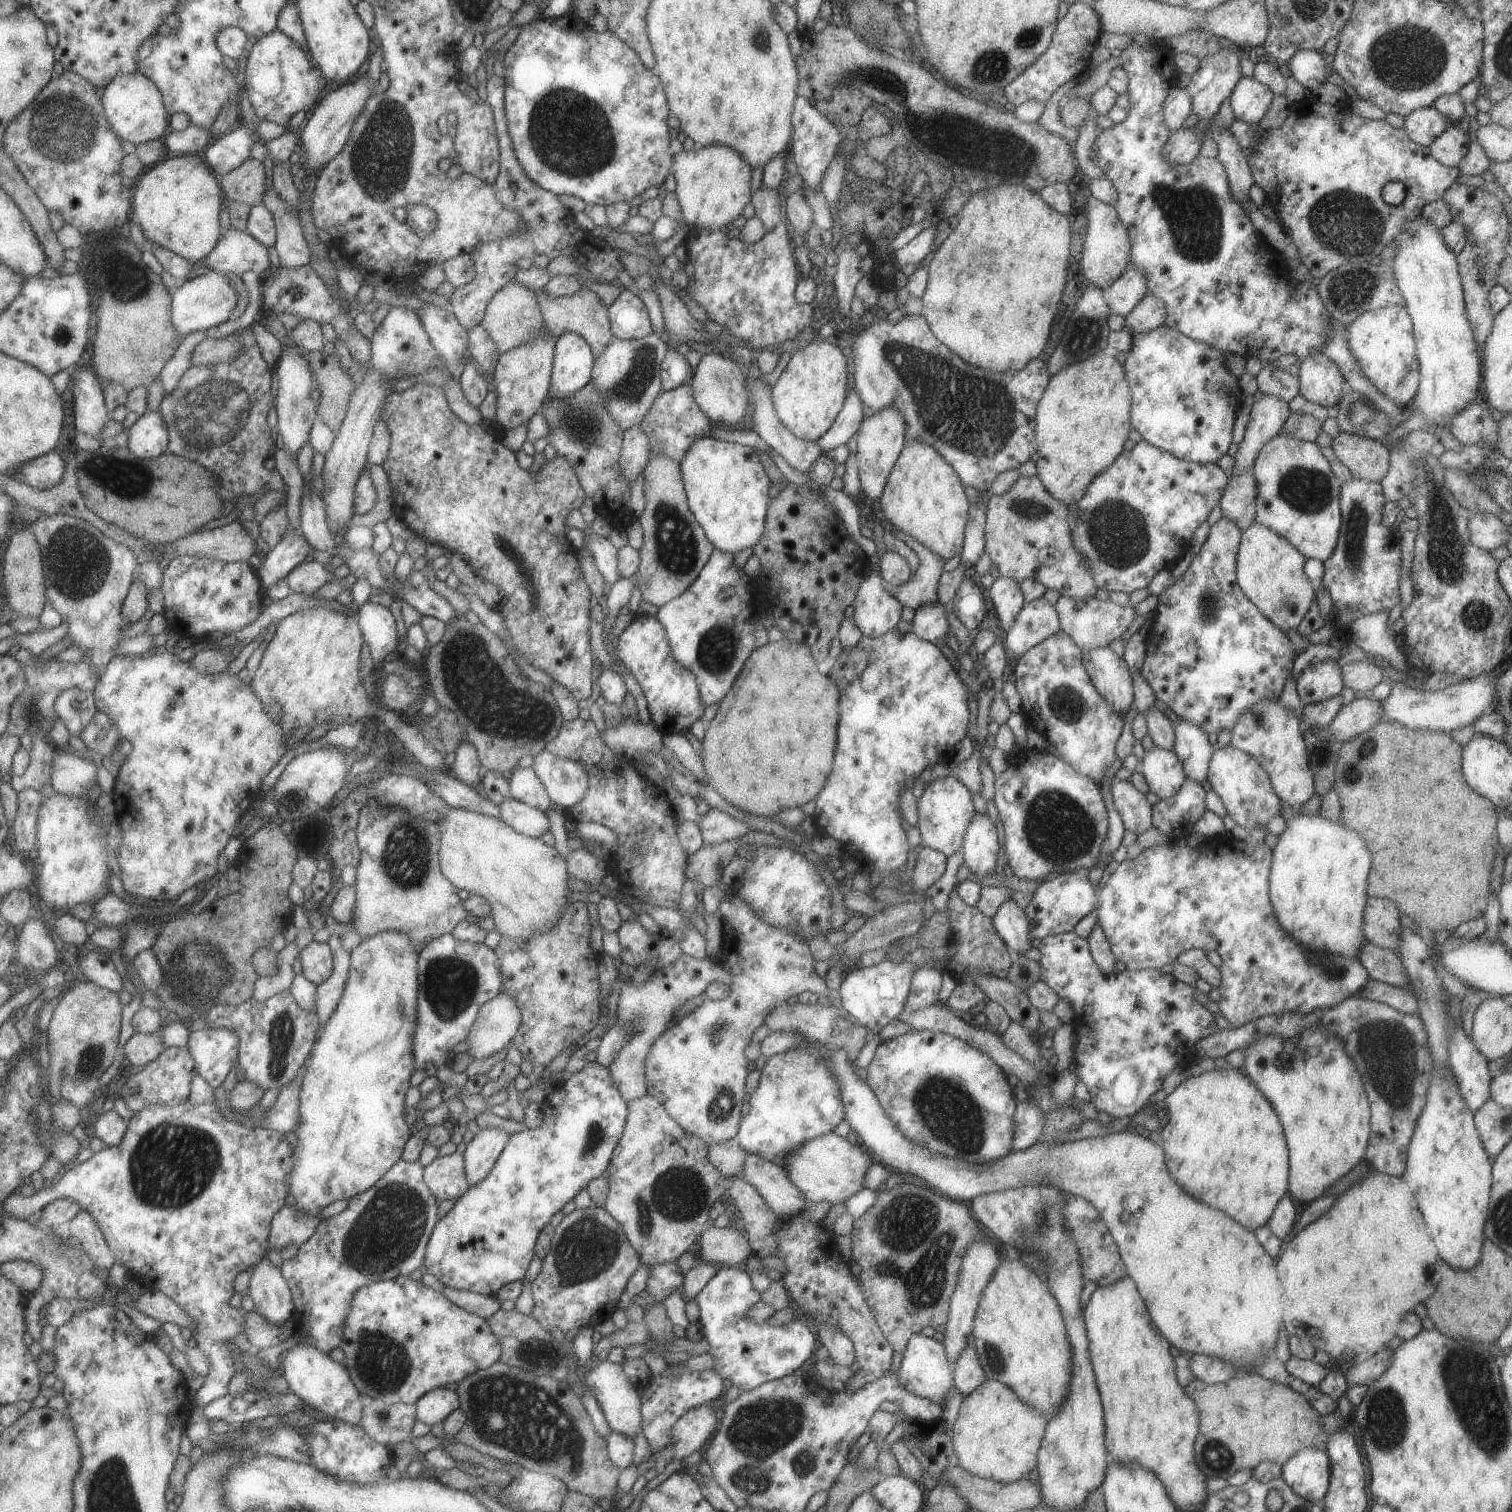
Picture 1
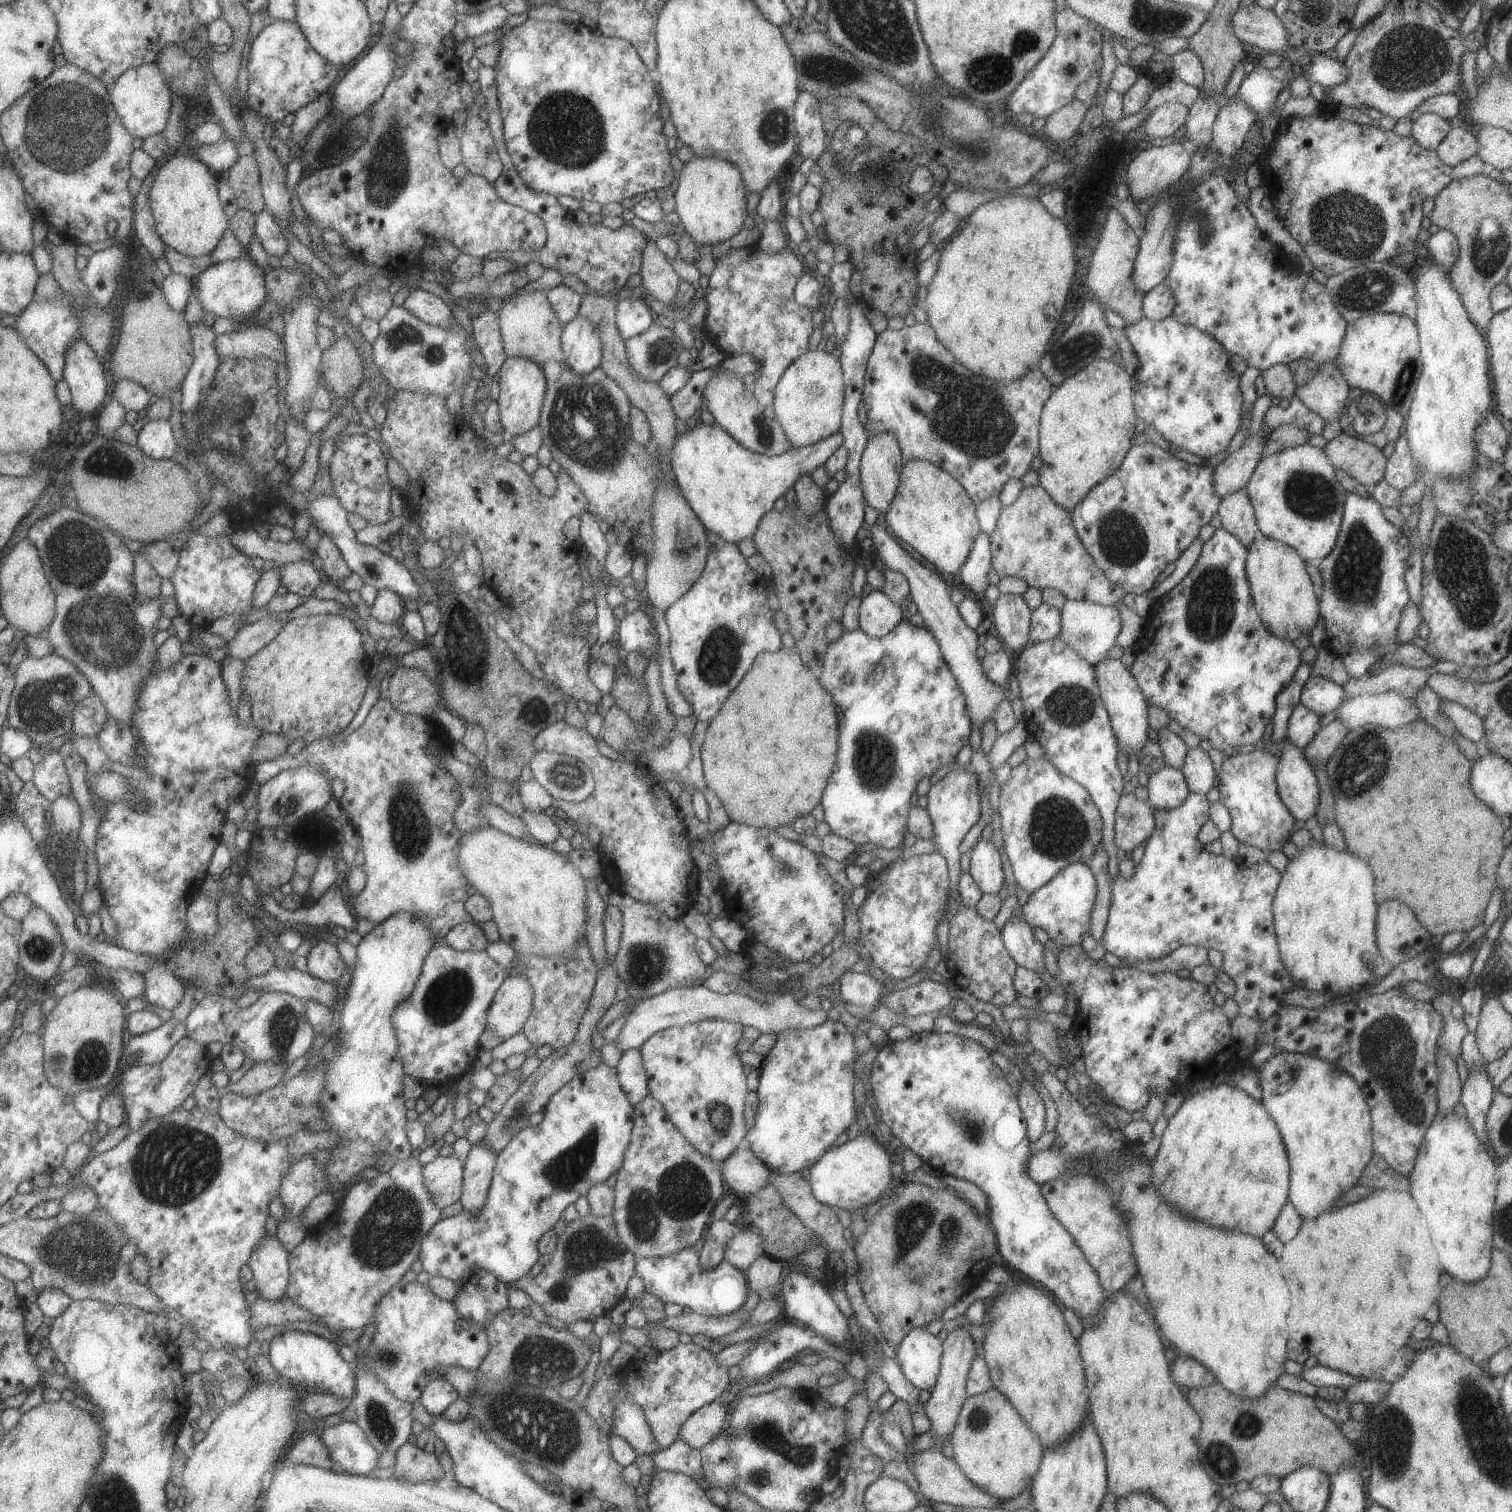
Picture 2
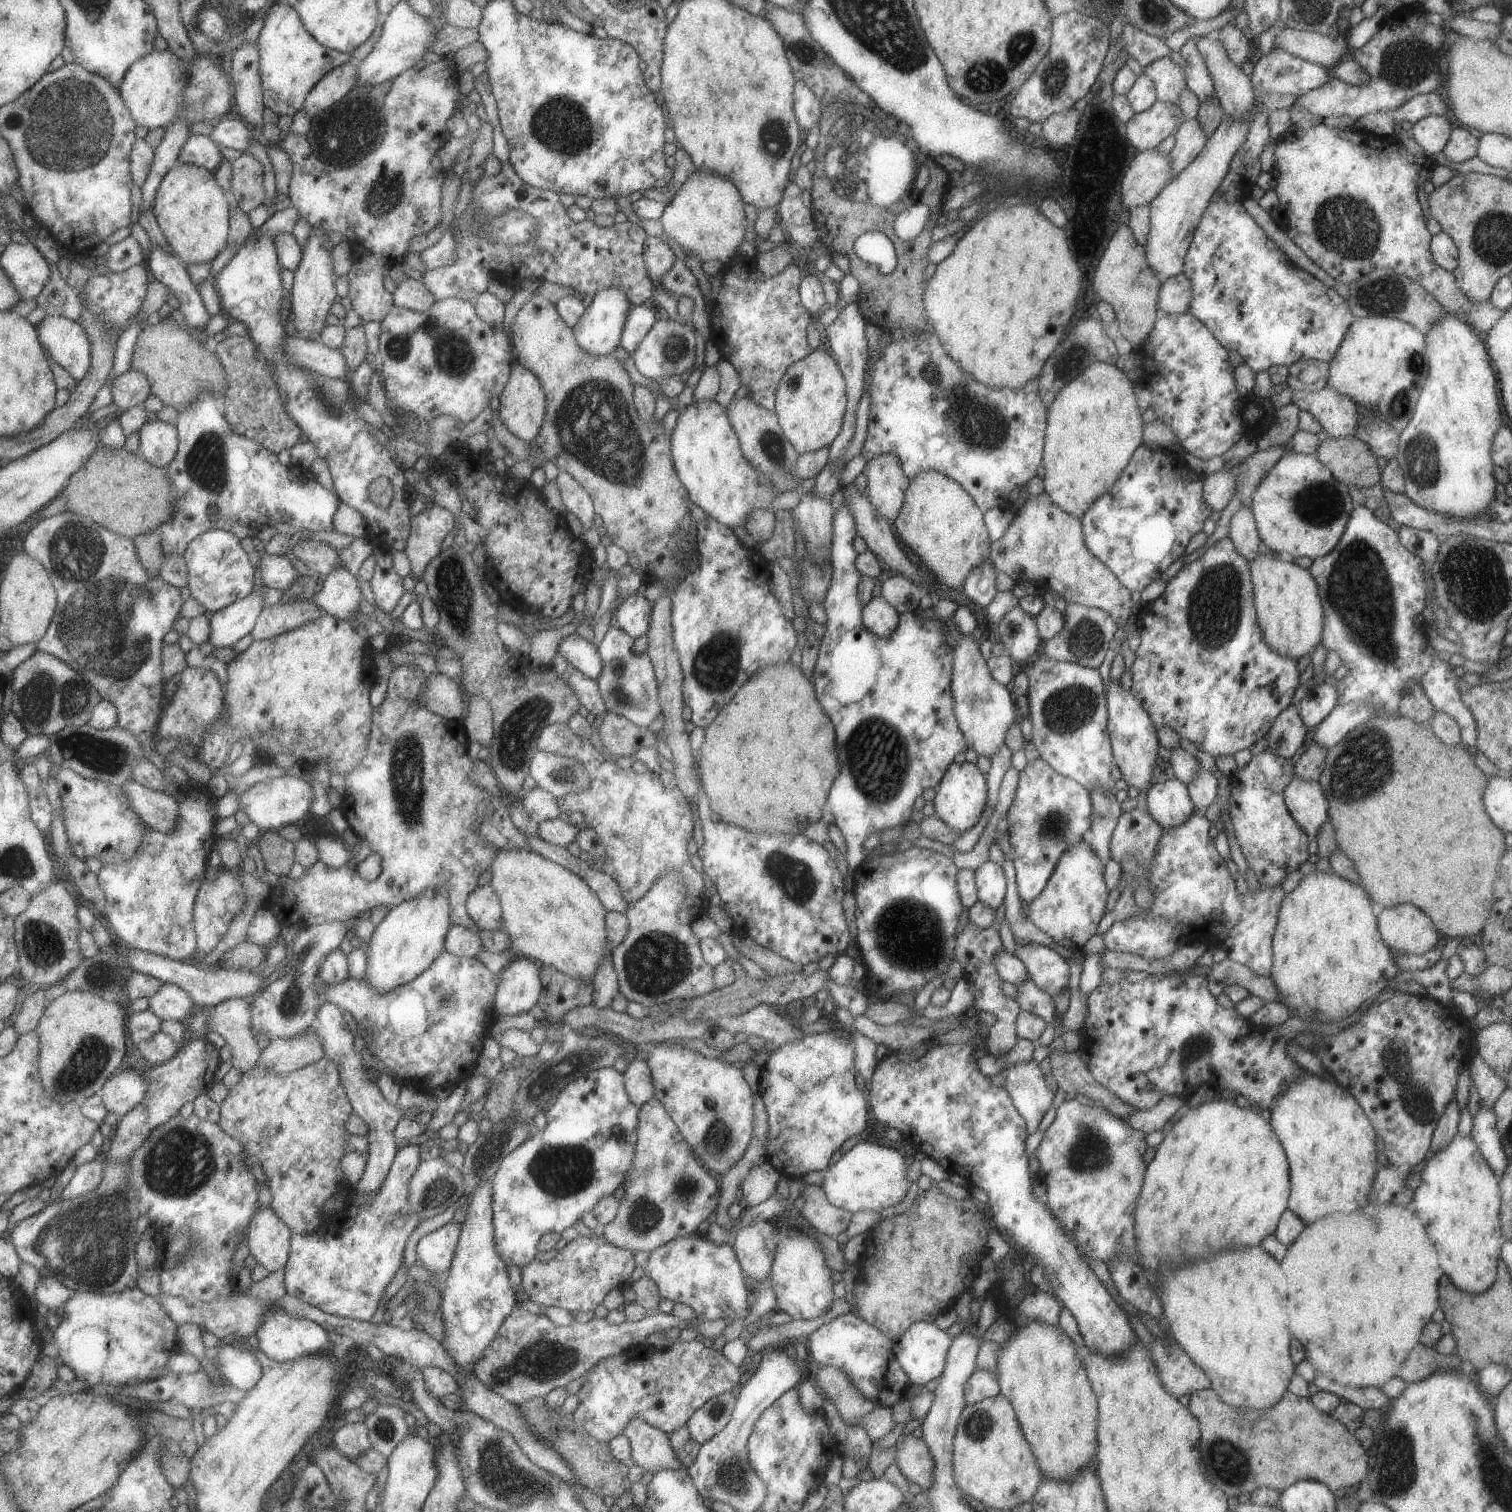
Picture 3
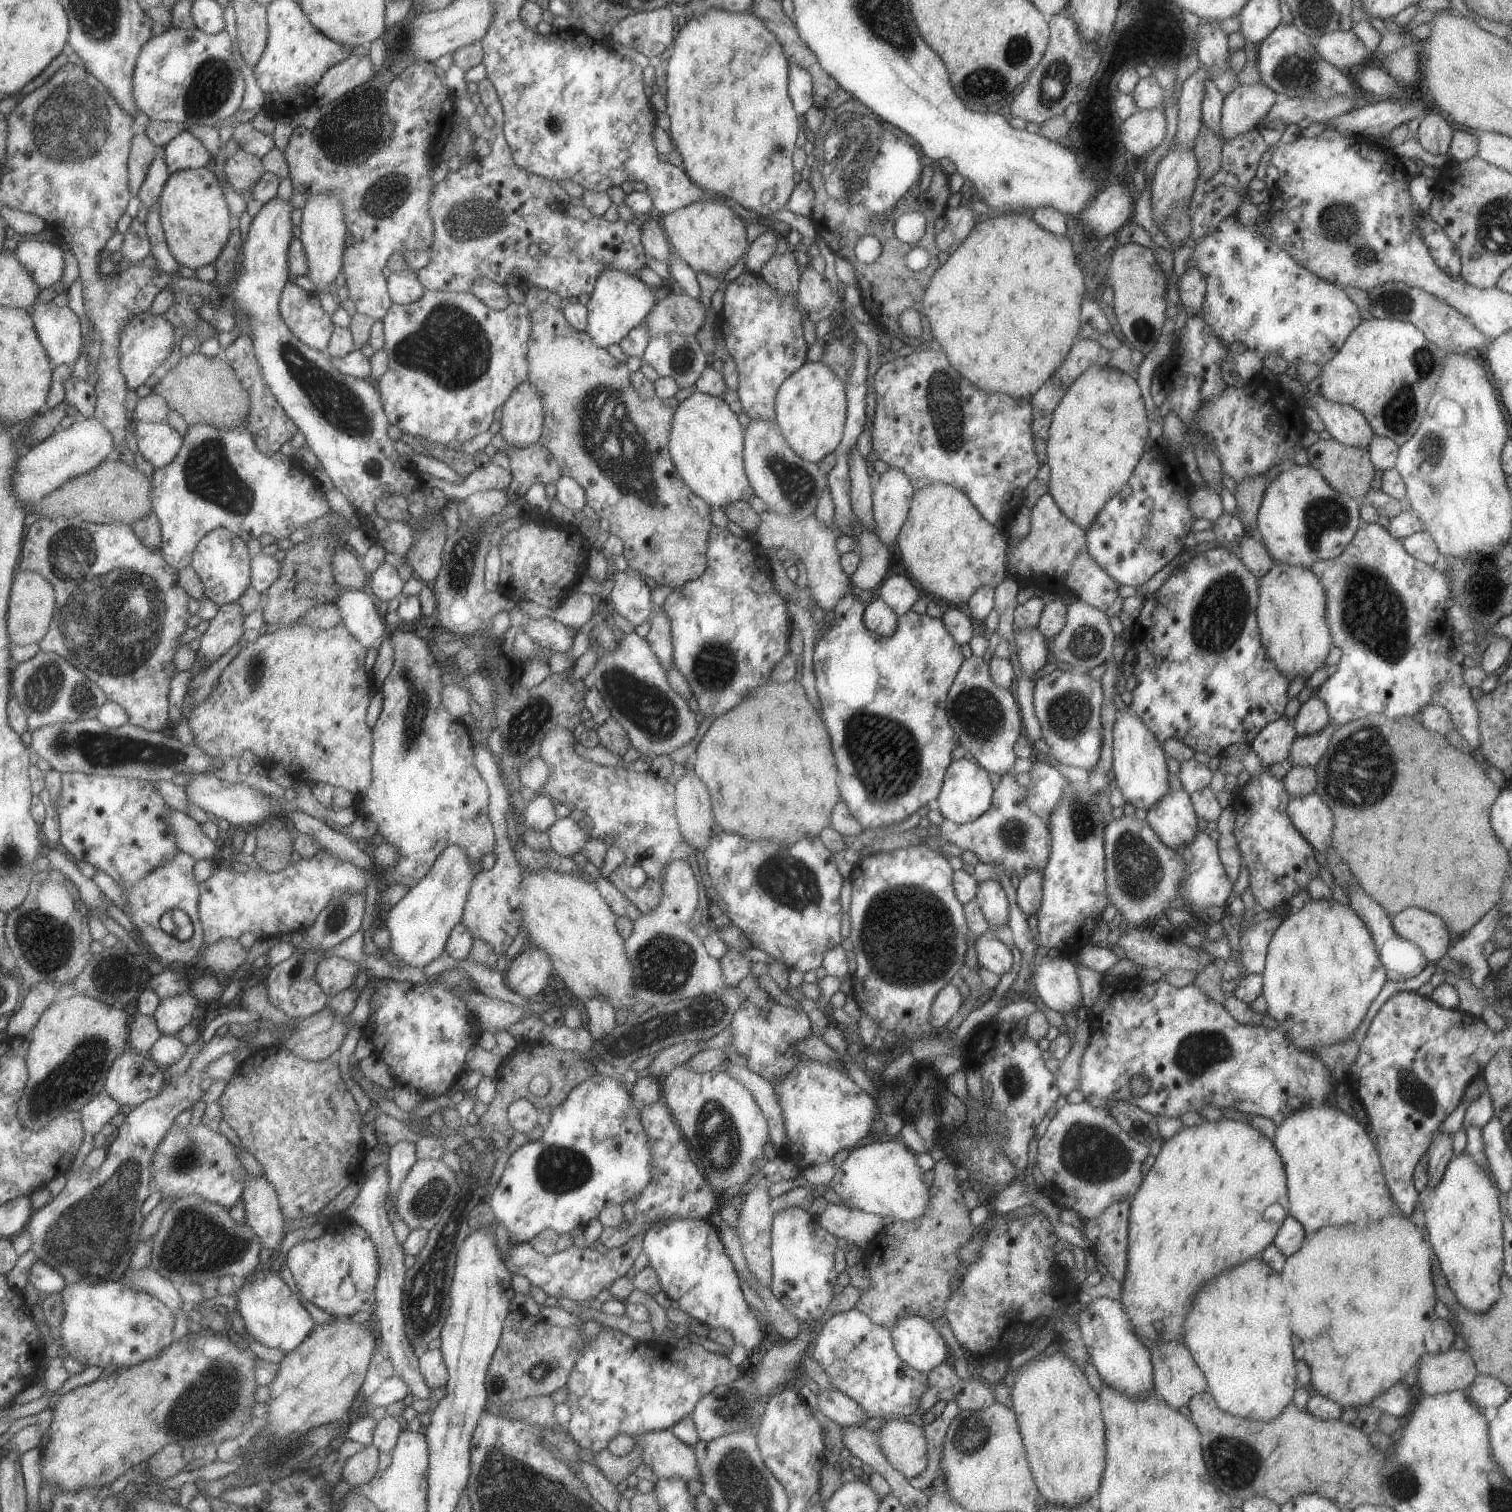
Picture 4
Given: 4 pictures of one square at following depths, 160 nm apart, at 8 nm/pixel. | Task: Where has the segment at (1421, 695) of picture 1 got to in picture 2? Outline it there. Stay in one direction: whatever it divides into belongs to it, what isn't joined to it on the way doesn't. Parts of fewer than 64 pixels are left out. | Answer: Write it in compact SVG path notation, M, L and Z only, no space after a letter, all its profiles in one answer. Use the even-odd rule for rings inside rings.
M1388 691L1345 698L1337 708L1335 719L1347 730L1361 727L1366 723L1394 729L1419 720L1419 710L1416 709L1414 700Z

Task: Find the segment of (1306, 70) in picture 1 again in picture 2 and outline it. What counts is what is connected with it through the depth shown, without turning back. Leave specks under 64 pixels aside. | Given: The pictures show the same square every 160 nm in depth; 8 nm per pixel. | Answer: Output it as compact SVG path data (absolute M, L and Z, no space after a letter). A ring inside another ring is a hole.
M1311 52L1311 54L1313 56L1309 58L1309 70L1302 71L1302 76L1307 82L1329 89L1347 78L1347 68L1331 53Z

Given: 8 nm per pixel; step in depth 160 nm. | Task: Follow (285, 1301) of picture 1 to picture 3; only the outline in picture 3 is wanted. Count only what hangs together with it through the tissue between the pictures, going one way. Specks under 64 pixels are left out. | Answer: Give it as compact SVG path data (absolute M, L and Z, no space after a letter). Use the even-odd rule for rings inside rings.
M271 1206L255 1212L247 1228L249 1250L259 1264L269 1272L286 1270L292 1248L292 1232Z

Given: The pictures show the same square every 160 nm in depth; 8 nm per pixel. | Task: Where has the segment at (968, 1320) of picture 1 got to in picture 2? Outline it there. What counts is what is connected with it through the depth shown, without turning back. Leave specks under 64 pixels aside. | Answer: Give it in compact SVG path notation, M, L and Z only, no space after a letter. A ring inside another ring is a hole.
M955 1326L942 1342L939 1376L930 1390L929 1400L923 1406L923 1412L929 1420L929 1432L935 1436L935 1442L945 1442L957 1421L959 1410L968 1398L965 1390L967 1372L975 1354L975 1344L969 1332L963 1326Z

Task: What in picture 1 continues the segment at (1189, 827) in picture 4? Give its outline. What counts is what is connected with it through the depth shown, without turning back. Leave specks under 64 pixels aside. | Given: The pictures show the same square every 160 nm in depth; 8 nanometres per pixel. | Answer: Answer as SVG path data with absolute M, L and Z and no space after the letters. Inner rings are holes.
M1157 746L1144 752L1138 770L1149 788L1148 792L1158 799L1171 798L1186 778L1179 758L1172 750Z

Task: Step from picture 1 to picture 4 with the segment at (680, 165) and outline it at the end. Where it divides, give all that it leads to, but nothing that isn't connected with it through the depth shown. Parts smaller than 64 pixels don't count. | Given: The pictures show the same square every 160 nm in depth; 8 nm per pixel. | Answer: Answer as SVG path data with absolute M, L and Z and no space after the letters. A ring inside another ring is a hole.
M716 198L715 202L710 199L691 202L683 208L658 216L658 219L665 237L673 245L676 254L693 270L693 273L725 275L748 250L745 221L735 216L725 204L719 203L719 198Z

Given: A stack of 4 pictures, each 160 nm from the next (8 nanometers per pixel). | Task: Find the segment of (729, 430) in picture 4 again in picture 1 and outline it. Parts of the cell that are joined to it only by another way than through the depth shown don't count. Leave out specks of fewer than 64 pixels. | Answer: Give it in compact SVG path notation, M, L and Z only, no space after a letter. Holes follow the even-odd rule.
M854 389L849 390L843 407L835 416L831 427L816 441L821 453L824 454L835 446L846 444L859 429L863 418L863 404L859 400L859 394ZM711 437L697 438L687 448L679 464L686 502L713 548L735 554L759 542L770 502L767 490L772 484L765 474L765 461L753 447Z

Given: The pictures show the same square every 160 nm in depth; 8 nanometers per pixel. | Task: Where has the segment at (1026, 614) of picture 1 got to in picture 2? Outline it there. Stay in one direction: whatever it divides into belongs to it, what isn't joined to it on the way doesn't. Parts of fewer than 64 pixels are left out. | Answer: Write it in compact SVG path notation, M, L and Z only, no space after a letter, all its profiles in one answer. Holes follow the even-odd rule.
M1039 604L1031 610L1029 620L1030 643L1039 643L1048 639L1053 639L1059 635L1061 629L1061 618L1059 610L1049 606L1049 604Z

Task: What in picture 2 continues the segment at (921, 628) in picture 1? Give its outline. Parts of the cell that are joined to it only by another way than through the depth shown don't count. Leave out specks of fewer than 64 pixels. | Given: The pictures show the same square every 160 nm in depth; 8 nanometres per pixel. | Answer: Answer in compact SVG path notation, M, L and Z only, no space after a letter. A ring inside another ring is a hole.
M873 526L870 535L872 539L872 548L870 549L877 552L877 556L879 556L885 567L903 574L908 584L909 596L911 596L911 601L917 606L917 612L923 620L925 630L929 630L929 634L935 638L943 660L949 666L959 690L963 692L965 710L967 710L967 716L969 716L969 722L971 722L971 729L981 729L987 720L992 720L993 712L995 712L997 704L1005 695L1005 690L997 686L997 684L989 682L985 678L983 670L981 670L981 664L979 658L977 658L977 634L961 619L957 605L950 600L947 588L945 588L945 584L939 574L927 570L923 564L913 560L885 532L883 527Z

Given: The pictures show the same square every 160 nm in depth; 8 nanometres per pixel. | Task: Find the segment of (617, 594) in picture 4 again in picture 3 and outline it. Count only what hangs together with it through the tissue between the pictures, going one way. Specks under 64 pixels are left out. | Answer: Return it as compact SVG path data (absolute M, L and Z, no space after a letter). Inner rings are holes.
M642 589L629 594L616 604L613 611L613 624L631 640L646 635L649 630L651 603L645 600Z

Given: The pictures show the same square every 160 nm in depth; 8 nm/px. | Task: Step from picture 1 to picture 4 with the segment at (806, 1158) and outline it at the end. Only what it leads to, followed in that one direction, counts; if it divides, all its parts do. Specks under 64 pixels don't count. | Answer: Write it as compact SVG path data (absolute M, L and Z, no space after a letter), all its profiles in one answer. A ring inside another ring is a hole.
M900 1141L871 1142L849 1150L828 1186L849 1209L889 1216L892 1220L917 1220L927 1210L930 1178L917 1167L915 1158L914 1153Z

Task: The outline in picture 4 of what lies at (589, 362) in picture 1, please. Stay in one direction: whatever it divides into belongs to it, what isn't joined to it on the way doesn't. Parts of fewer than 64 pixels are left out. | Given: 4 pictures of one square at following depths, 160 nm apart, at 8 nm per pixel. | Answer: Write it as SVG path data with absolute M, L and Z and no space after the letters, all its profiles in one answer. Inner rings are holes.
M603 270L597 280L587 302L587 327L585 334L591 342L599 348L607 348L609 345L619 343L635 326L643 322L655 304L655 296L652 288L645 286L641 280L617 272L617 270Z

